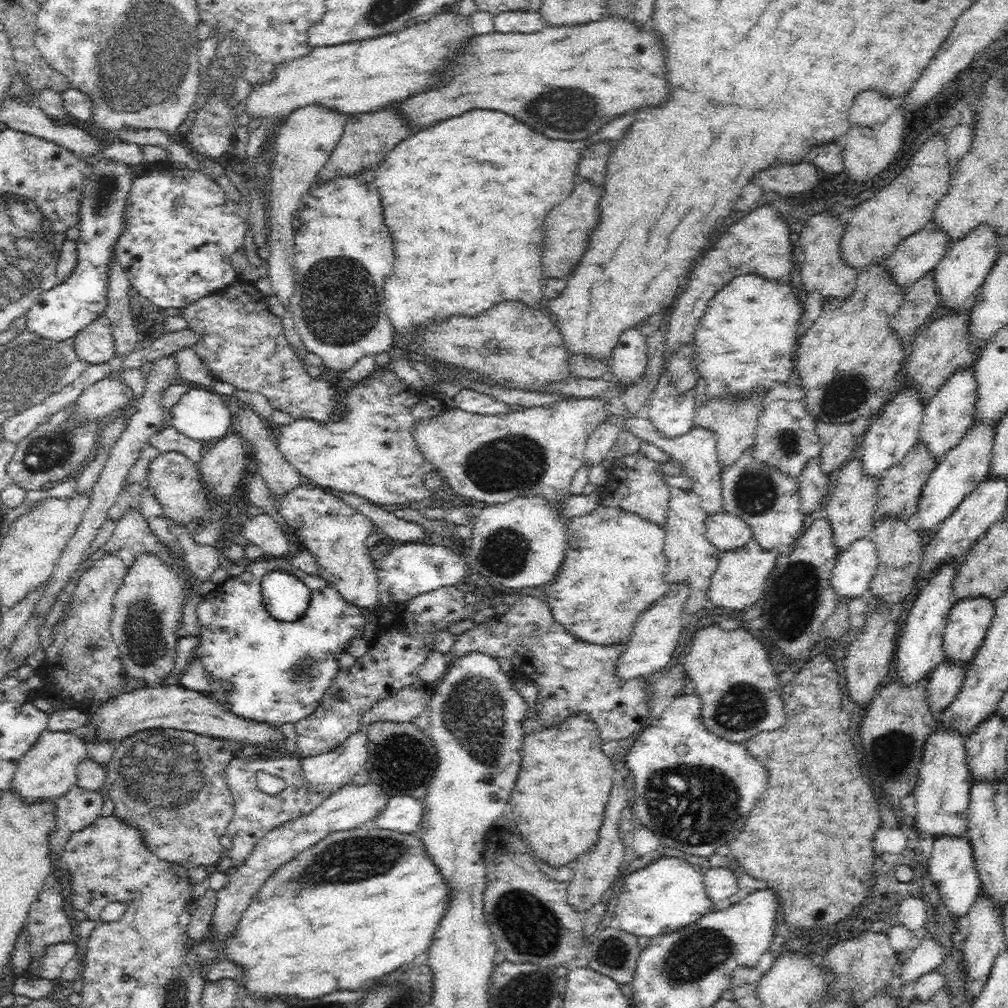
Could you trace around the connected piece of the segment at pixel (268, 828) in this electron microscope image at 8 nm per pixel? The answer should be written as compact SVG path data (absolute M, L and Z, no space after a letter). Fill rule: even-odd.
M298 754L274 756L274 758L267 756L262 756L262 758L258 756L256 758L233 757L226 765L226 785L233 799L234 811L226 828L226 834L232 838L232 848L225 853L229 855L232 864L237 868L250 858L252 851L257 848L258 842L264 839L266 834L274 832L274 829L286 823L292 823L293 820L313 815L326 800L330 800L332 796L330 790L318 789L314 782L306 777L302 759L303 757ZM258 770L282 776L286 781L286 788L276 796L262 793L254 775Z

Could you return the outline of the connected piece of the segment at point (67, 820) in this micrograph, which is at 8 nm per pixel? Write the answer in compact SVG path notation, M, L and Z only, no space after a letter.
M74 784L55 799L58 806L57 830L53 838L53 856L58 859L67 838L101 816L106 796L100 789L86 789Z

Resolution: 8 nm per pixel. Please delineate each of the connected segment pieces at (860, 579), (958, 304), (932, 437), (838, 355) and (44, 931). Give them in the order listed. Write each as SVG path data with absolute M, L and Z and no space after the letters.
M872 536L859 537L848 548L839 550L832 587L840 596L866 596L878 565L879 556Z
M992 221L980 222L971 228L966 236L953 240L946 254L942 256L942 260L935 266L936 284L942 293L943 304L950 310L960 310L960 308L966 308L969 301L971 303L977 301L982 283L988 276L995 262L995 256L998 254L996 248L998 248L999 236L999 231Z
M966 365L950 372L938 392L930 397L925 408L921 440L926 441L925 444L938 458L942 458L947 450L958 444L968 427L975 422L978 395L975 366Z
M872 260L868 264L864 264L859 270L857 278L857 285L855 292L848 297L836 297L830 296L825 298L824 311L820 314L819 318L816 318L815 322L804 334L800 334L800 337L795 348L795 360L794 368L799 372L799 376L802 379L803 390L805 391L805 405L817 418L827 420L828 422L850 422L852 423L860 415L870 417L874 413L878 413L882 404L886 404L888 400L888 394L894 390L896 386L896 380L898 380L898 372L907 363L905 359L905 351L902 342L900 341L901 335L898 331L894 331L893 318L896 316L896 312L900 310L902 302L905 300L907 288L902 287L897 283L896 278L890 270L887 269L884 261Z
M54 875L44 883L38 900L32 903L26 925L31 934L33 956L44 946L69 942L74 922L65 914L61 887Z

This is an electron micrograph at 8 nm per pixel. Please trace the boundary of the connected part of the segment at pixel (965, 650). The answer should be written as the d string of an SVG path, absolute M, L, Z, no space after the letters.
M984 595L958 597L950 608L942 630L945 656L970 660L994 616L993 600Z

